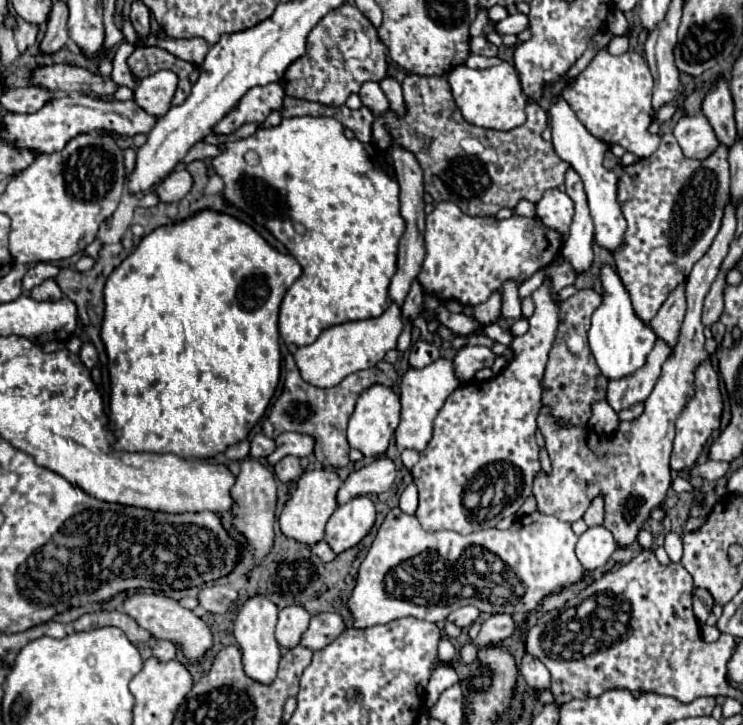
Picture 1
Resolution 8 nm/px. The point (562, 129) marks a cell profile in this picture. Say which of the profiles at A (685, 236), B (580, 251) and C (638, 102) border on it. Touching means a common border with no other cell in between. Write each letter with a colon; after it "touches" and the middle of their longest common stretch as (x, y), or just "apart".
A: touches (621, 211)
B: touches (587, 200)
C: touches (582, 123)

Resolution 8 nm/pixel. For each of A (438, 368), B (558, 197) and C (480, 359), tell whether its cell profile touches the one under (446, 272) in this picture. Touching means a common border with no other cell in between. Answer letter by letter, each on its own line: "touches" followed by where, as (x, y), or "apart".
A: apart
B: touches (550, 228)
C: apart

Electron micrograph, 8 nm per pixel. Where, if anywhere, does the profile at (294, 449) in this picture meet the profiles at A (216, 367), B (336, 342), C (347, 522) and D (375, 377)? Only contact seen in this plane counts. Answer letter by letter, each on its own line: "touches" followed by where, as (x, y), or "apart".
A: apart
B: apart
C: apart
D: touches (298, 432)

